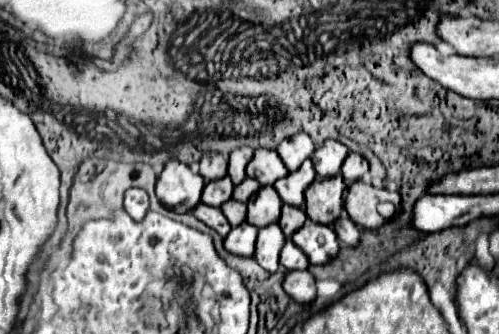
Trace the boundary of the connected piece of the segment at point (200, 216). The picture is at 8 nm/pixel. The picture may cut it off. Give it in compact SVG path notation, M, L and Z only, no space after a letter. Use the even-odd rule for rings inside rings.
M199 204L199 208L195 208L193 216L197 220L201 220L205 226L209 226L211 230L215 230L221 238L225 238L231 230L231 226L227 224L227 218L223 216L223 212L219 208L207 208L205 204Z

